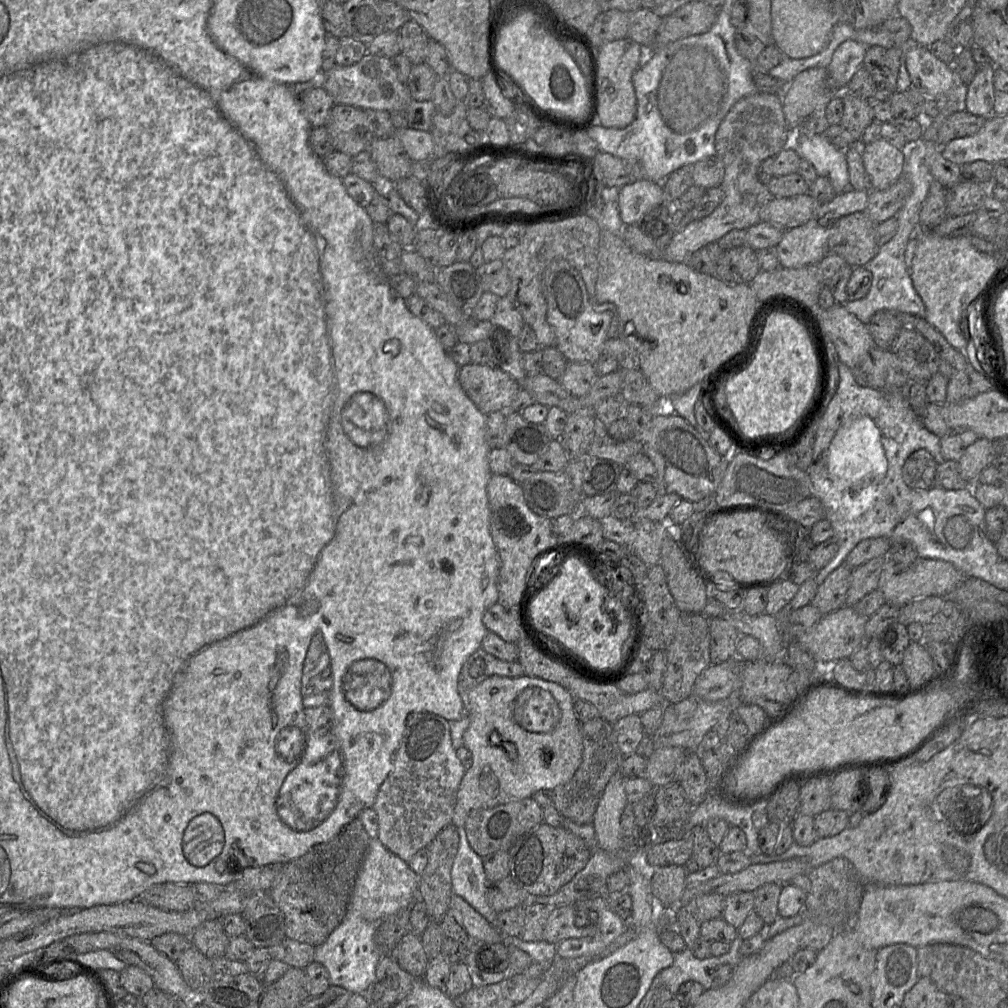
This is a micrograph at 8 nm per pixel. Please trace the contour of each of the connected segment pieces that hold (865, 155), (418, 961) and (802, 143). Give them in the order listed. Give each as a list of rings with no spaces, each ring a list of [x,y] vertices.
[[[881,137],[870,144],[860,145],[860,149],[871,189],[887,189],[903,176],[907,150],[898,149]]]
[[[411,932],[402,937],[391,954],[399,966],[415,978],[422,978],[429,963],[421,938]]]
[[[822,134],[800,137],[795,141],[800,157],[809,161],[818,176],[828,178],[837,194],[851,189],[845,152],[833,146]]]

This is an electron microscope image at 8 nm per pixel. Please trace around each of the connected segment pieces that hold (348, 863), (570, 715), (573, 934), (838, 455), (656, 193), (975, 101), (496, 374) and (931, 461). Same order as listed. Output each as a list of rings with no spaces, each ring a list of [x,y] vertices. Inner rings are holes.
[[[357,817],[329,841],[283,864],[268,893],[283,913],[287,938],[317,947],[342,922],[349,911],[355,879],[368,855],[370,839]]]
[[[526,674],[517,677],[493,675],[470,690],[470,723],[464,732],[463,743],[472,754],[472,764],[465,770],[458,787],[452,824],[464,826],[474,811],[532,797],[541,789],[553,790],[573,777],[583,754],[581,723],[576,717],[573,701],[574,697],[566,687]],[[492,732],[497,732],[501,741],[514,743],[518,756],[510,760],[501,744],[490,743],[489,735]]]
[[[563,905],[551,908],[543,931],[543,939],[547,942],[558,944],[568,938],[593,937],[598,933],[596,923],[590,923],[585,927],[575,925],[576,907]]]
[[[860,417],[845,423],[836,432],[829,446],[829,471],[842,485],[859,486],[864,482],[881,479],[887,467],[881,432],[870,417]]]
[[[648,179],[634,180],[617,191],[617,204],[624,227],[639,224],[651,208],[664,202],[662,183]]]
[[[994,64],[978,67],[973,81],[967,86],[964,109],[979,117],[989,118],[994,116],[994,73],[997,67]]]
[[[495,365],[461,366],[458,379],[466,395],[485,415],[506,412],[521,388],[519,382]]]
[[[925,449],[911,453],[902,468],[902,478],[913,489],[931,489],[935,487],[935,475],[938,463]]]

